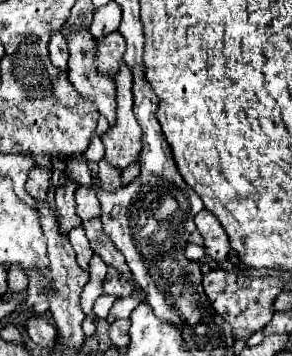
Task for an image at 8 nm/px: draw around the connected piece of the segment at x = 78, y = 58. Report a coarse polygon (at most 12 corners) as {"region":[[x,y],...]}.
{"region":[[62,26],[68,78],[92,100],[110,126],[116,86],[96,68],[96,40],[88,28]]}

